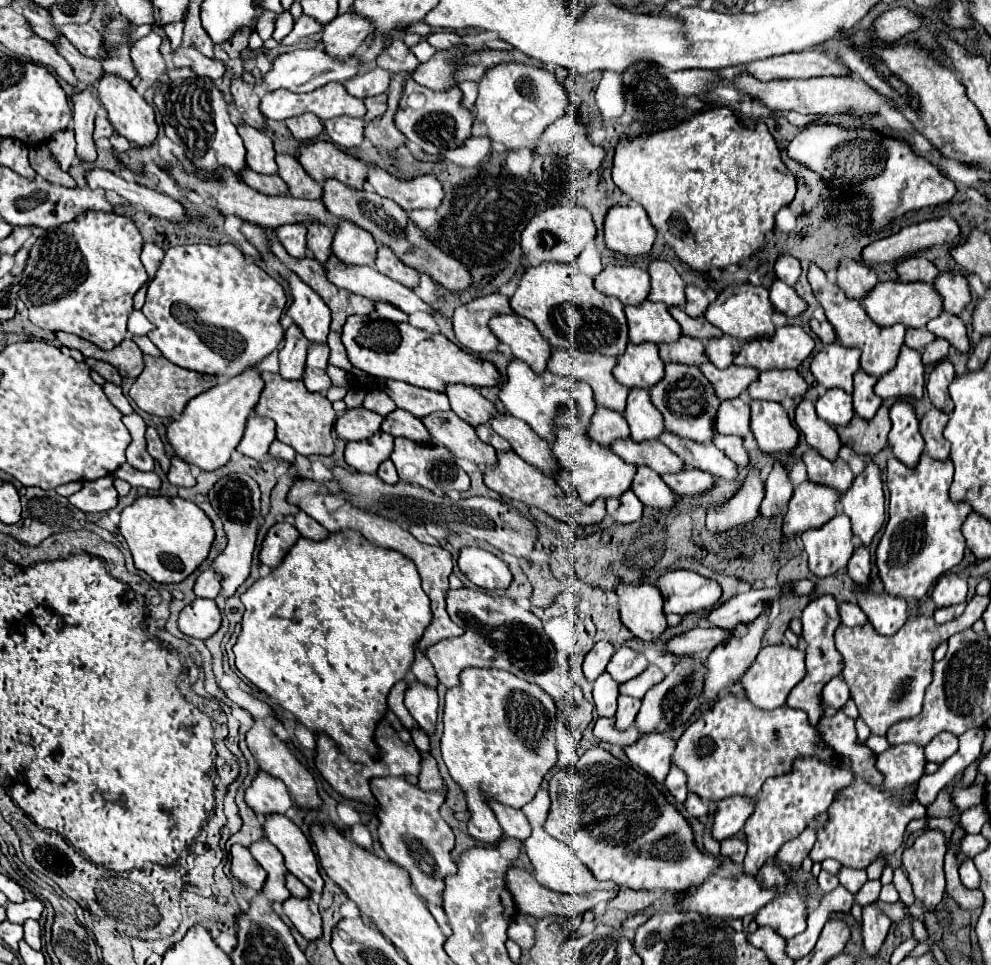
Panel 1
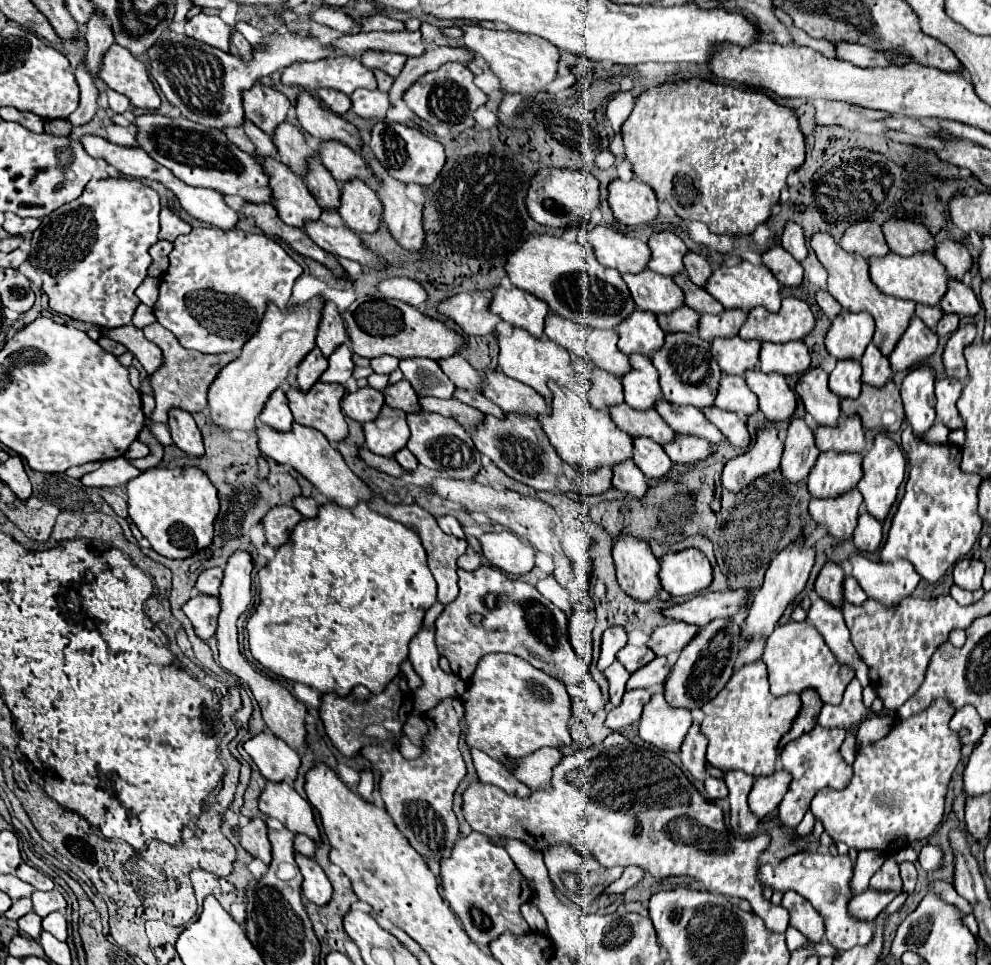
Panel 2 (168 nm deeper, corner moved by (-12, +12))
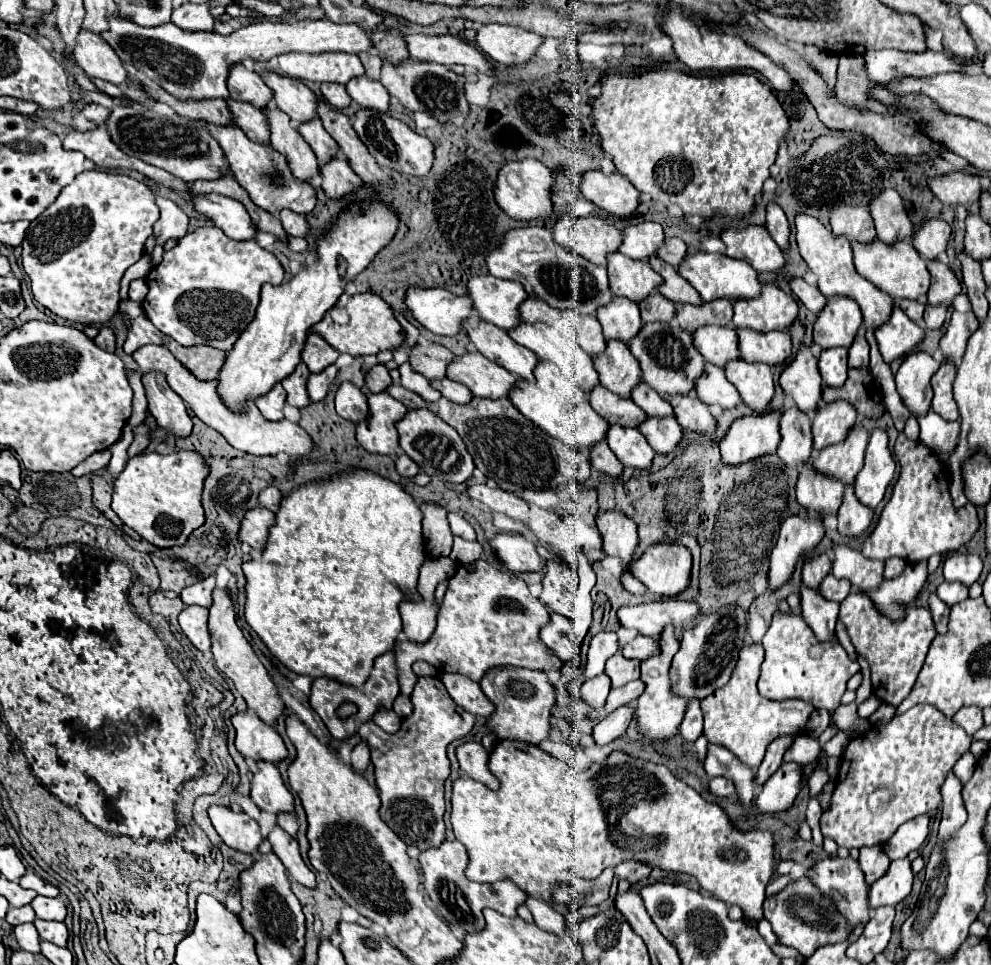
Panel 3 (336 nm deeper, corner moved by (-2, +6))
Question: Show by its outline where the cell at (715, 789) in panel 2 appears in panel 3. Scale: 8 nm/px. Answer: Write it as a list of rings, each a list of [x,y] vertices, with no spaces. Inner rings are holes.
[[[712,778],[712,780],[708,782],[708,788],[710,788],[710,794],[720,796],[720,798],[730,796],[730,794],[734,792],[734,786],[732,786],[730,780],[726,780],[726,778]]]

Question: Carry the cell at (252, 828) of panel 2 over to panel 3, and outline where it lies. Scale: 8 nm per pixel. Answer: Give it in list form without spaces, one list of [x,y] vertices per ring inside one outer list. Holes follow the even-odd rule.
[[[212,806],[208,814],[226,846],[244,854],[254,854],[258,850],[262,834],[258,824],[248,814],[232,812],[230,808],[224,806]]]

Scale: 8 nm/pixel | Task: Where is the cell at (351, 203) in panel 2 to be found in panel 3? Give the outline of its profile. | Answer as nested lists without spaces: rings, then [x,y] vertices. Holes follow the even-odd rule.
[[[334,158],[320,168],[320,174],[324,180],[322,190],[330,200],[342,200],[356,188],[362,188],[362,180],[352,172],[350,164],[344,158]]]

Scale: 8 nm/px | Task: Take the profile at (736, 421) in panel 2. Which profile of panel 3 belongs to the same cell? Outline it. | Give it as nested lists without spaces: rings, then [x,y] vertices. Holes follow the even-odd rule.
[[[668,396],[666,398],[674,406],[676,420],[682,428],[688,428],[692,432],[698,432],[702,436],[712,438],[716,432],[716,418],[710,414],[710,408],[702,404],[698,398],[692,400],[690,396]]]

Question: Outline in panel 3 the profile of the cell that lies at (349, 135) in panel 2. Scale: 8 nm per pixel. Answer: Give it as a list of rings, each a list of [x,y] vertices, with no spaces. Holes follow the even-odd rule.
[[[268,74],[264,80],[274,90],[274,104],[298,124],[318,118],[318,98],[300,80]]]

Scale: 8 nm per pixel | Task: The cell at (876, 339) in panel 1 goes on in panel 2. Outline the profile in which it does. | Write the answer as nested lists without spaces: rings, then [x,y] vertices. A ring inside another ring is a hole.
[[[816,232],[810,236],[810,246],[814,248],[818,260],[828,272],[828,292],[842,304],[842,308],[848,308],[850,312],[870,312],[876,320],[876,332],[874,332],[874,344],[880,348],[884,356],[888,356],[904,330],[908,328],[908,322],[914,314],[914,302],[902,300],[902,298],[892,298],[888,294],[882,294],[870,280],[868,276],[868,262],[860,254],[846,254],[838,246],[838,242],[826,234],[826,232]]]

